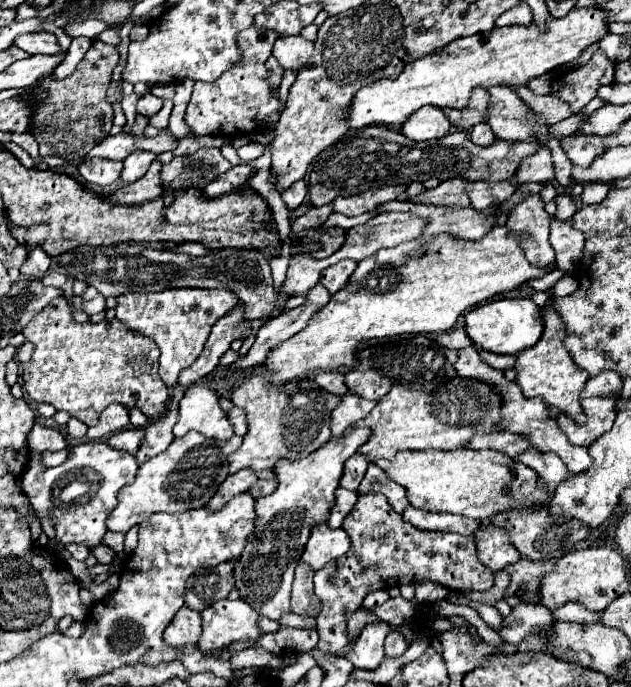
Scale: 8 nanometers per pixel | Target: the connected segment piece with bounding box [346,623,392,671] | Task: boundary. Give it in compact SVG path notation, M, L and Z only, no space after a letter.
M386 623L366 625L366 629L362 629L362 633L360 633L358 643L346 655L346 659L358 669L374 671L380 665L380 661L384 659L384 639L390 631L392 631L392 627Z

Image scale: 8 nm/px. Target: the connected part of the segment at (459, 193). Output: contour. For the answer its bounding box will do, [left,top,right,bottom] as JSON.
[410,179,470,207]

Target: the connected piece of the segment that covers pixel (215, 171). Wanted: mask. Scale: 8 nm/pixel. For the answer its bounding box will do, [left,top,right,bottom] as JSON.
[162,149,230,205]

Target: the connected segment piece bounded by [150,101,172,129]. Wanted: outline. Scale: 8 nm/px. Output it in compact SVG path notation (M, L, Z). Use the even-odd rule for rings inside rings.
M164 101L164 107L162 107L162 109L160 109L160 111L158 111L154 117L150 117L152 127L160 129L160 125L162 125L162 123L168 123L170 113L172 113L172 101Z

